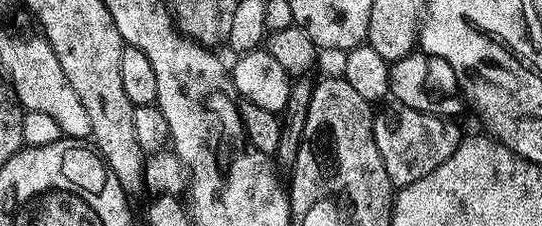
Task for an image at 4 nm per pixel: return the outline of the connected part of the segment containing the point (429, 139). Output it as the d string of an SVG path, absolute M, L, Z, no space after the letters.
M397 102L382 107L374 114L374 141L376 150L380 150L384 170L388 170L391 185L411 184L416 182L416 178L424 178L424 174L432 174L440 162L448 162L448 158L452 158L458 143L464 139L464 132L454 125L453 119L412 110L412 106Z

